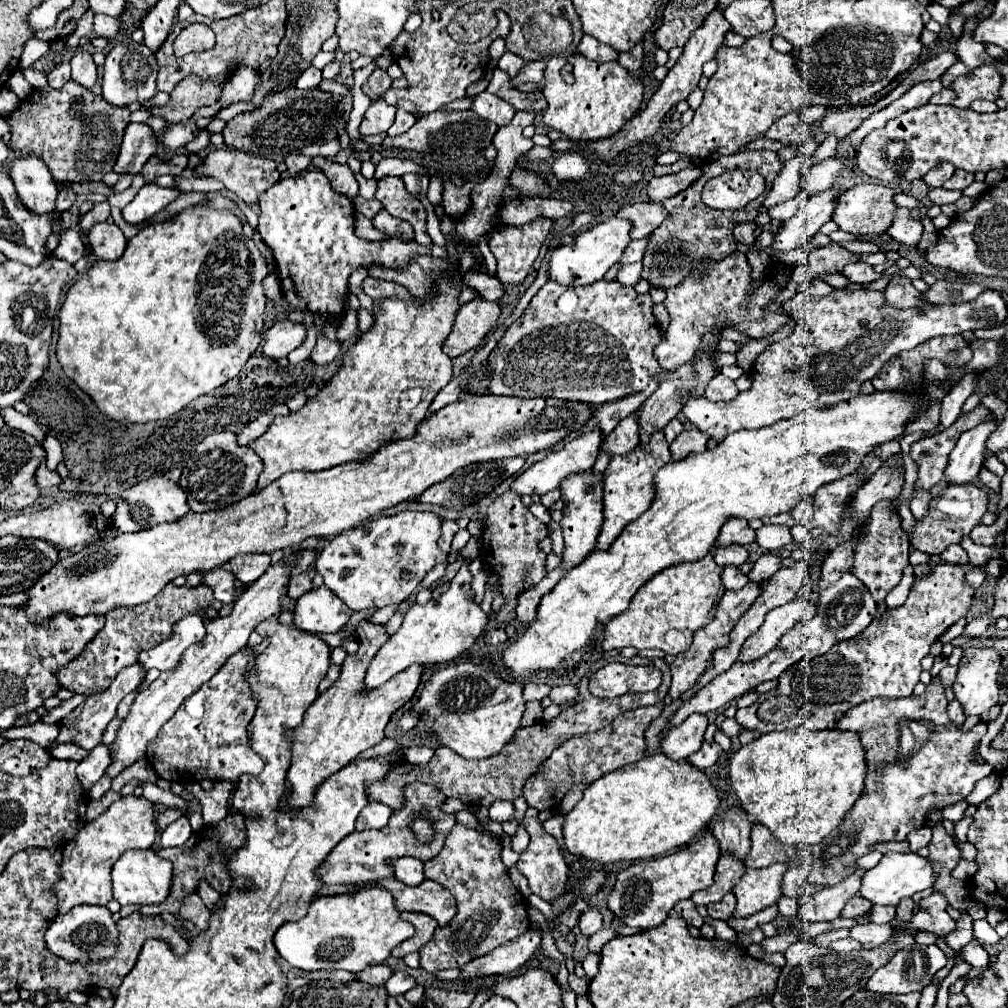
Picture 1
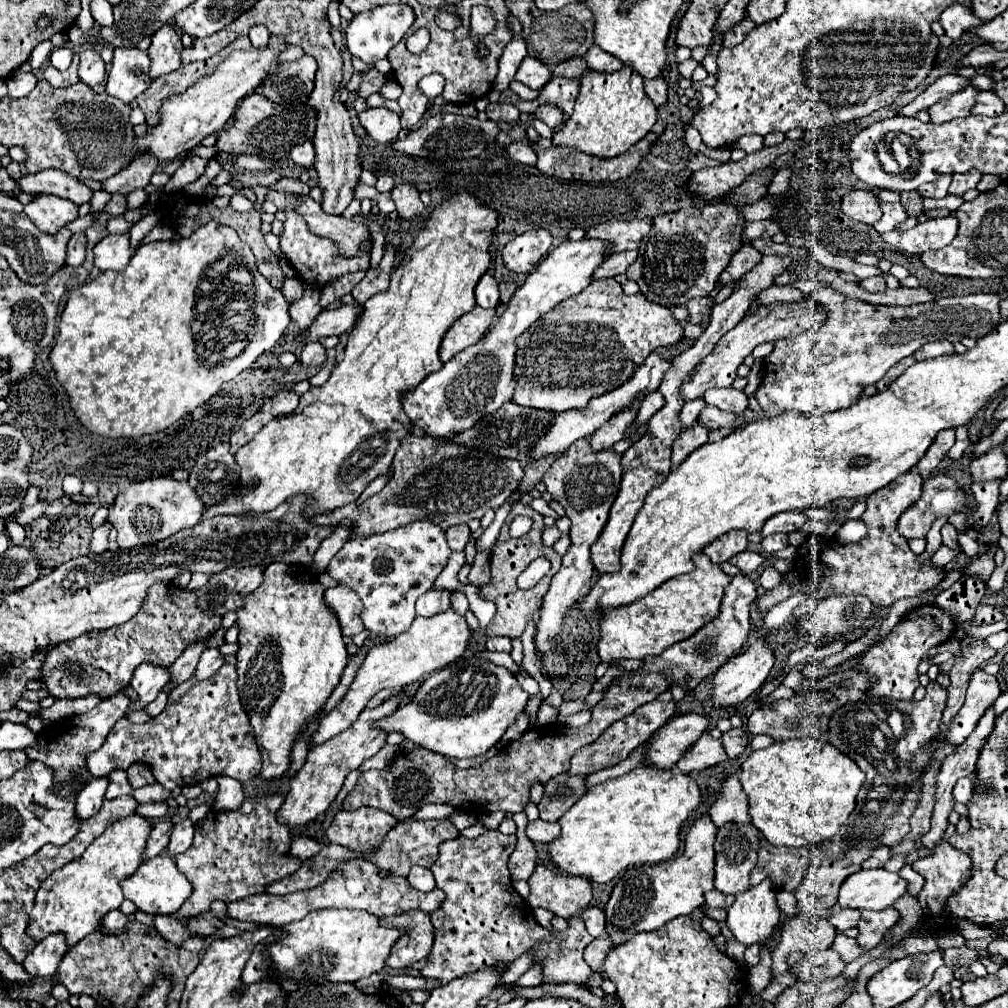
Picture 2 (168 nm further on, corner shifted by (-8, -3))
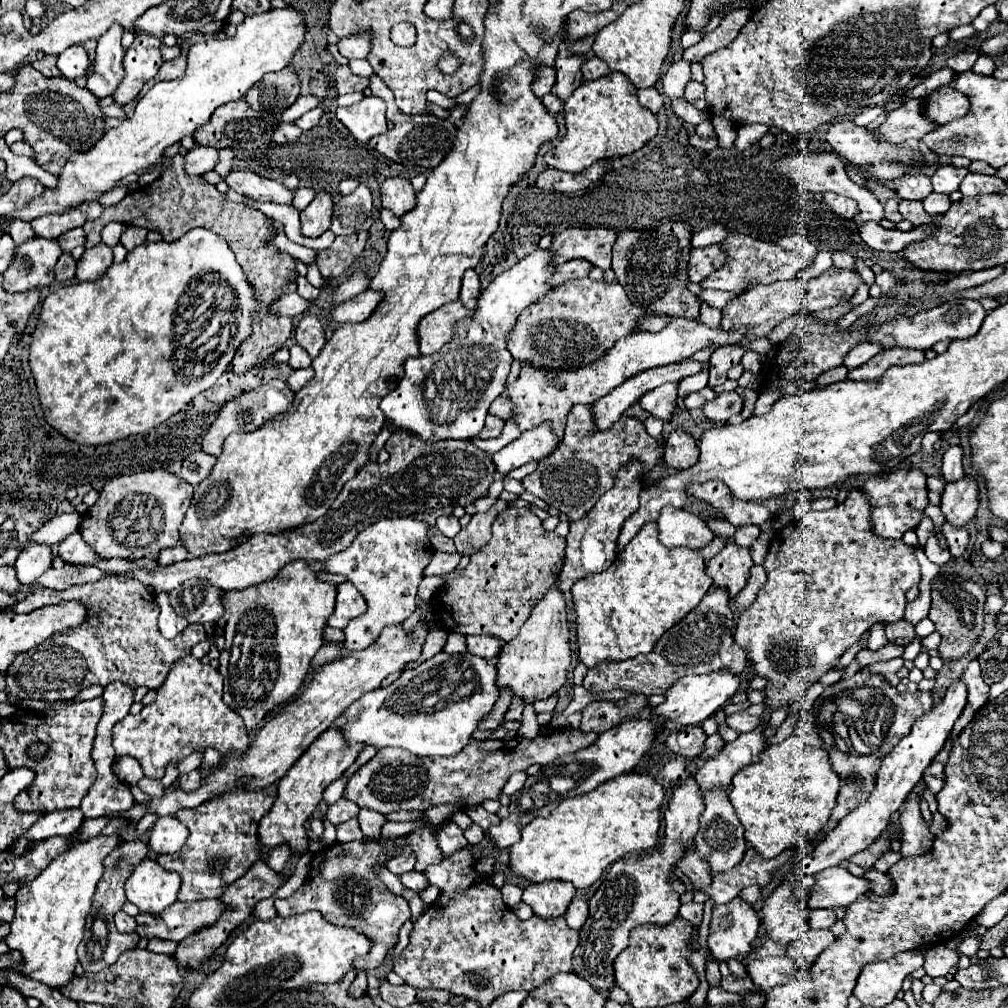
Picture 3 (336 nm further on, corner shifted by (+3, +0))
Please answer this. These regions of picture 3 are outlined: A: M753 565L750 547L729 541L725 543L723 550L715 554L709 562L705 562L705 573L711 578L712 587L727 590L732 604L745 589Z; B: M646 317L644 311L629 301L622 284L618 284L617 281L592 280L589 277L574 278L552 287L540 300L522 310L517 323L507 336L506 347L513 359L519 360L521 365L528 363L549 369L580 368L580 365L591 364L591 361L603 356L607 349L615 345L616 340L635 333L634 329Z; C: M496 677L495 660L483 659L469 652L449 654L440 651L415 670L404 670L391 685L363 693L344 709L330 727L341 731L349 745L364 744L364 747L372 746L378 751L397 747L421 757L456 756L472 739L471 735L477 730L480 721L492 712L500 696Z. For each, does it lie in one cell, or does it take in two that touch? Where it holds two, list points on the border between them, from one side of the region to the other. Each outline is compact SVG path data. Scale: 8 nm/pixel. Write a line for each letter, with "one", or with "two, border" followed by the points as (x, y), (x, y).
A: one
B: one
C: one

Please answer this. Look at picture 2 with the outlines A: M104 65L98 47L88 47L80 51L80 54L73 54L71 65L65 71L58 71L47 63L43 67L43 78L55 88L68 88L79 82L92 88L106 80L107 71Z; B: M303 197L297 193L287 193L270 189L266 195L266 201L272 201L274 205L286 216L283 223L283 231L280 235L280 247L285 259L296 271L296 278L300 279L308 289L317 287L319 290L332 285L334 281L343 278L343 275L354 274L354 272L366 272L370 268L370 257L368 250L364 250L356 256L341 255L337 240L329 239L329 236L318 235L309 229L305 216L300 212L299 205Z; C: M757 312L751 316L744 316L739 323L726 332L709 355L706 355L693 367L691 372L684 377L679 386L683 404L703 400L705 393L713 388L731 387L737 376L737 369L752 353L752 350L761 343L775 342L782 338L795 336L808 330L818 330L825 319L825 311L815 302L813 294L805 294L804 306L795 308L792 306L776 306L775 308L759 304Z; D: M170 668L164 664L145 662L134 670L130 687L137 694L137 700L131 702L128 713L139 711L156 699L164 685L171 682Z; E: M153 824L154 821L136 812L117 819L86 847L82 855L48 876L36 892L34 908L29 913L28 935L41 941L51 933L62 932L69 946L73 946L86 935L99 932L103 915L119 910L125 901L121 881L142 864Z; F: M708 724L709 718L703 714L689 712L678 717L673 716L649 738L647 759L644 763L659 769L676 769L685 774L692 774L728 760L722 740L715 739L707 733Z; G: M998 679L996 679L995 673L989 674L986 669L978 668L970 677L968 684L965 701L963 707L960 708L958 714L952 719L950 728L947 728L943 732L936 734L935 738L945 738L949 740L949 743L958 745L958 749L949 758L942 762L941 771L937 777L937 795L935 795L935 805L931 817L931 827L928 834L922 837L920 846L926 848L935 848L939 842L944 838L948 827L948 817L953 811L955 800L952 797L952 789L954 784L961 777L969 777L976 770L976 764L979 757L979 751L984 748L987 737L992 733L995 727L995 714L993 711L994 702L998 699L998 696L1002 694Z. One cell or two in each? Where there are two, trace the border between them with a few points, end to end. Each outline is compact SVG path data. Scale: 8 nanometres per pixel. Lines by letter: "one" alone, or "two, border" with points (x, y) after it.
A: two, border (79, 54), (77, 74), (80, 81)
B: one
C: one
D: one
E: one
F: two, border (706, 733), (683, 755), (674, 766), (675, 768)
G: two, border (992, 706), (977, 721), (976, 728), (963, 741), (957, 744)

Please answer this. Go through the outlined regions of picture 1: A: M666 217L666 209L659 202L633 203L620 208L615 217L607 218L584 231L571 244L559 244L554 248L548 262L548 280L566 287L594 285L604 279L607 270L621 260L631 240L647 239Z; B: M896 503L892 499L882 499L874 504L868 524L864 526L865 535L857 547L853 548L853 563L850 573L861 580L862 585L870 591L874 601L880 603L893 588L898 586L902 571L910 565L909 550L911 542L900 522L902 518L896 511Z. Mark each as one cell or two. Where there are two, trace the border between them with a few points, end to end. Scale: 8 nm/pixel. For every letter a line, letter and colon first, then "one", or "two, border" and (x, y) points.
A: two, border (615, 217), (622, 217), (630, 223), (629, 237), (631, 239)
B: one

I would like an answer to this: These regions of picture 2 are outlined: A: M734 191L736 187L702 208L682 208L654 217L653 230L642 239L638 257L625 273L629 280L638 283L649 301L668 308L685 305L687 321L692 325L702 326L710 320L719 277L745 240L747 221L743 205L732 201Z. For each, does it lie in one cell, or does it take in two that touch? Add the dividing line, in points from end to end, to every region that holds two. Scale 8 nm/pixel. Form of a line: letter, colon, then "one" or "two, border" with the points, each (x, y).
A: two, border (713, 294), (694, 297), (685, 305)

